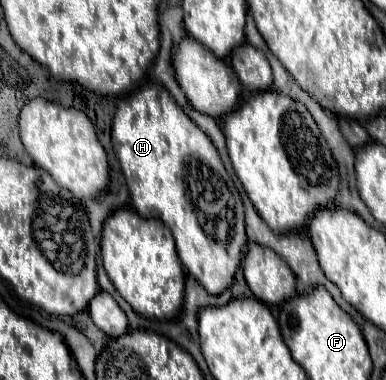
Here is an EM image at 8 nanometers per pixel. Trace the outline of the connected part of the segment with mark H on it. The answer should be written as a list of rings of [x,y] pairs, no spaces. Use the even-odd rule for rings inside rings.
[[[146,84],[118,104],[112,120],[112,144],[132,192],[136,212],[142,218],[160,218],[176,240],[176,252],[186,272],[192,274],[208,294],[222,294],[232,284],[236,270],[242,264],[248,238],[240,194],[232,186],[212,140],[180,110],[164,86]]]

